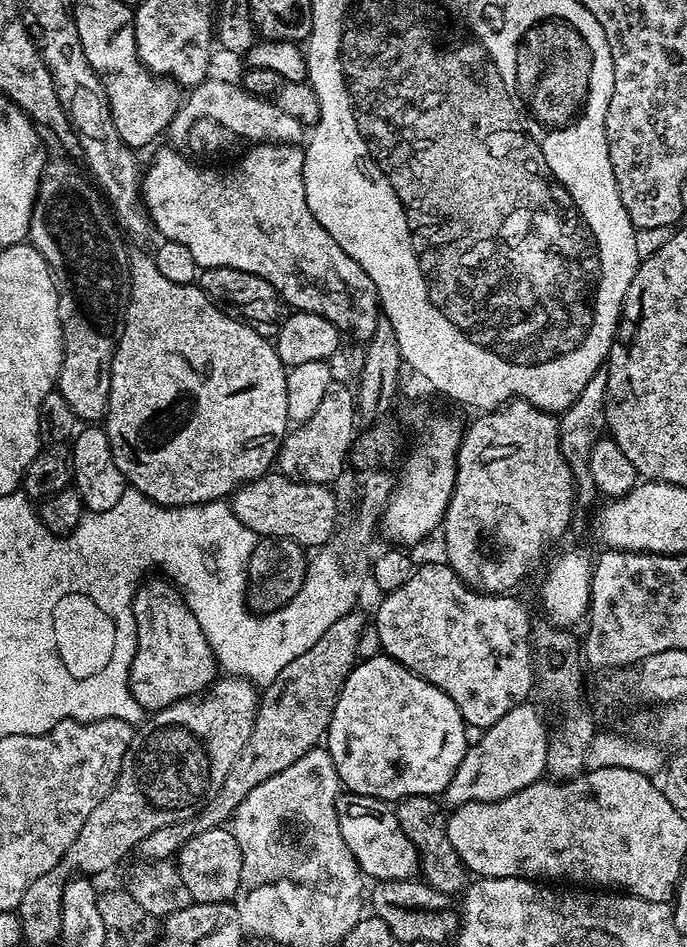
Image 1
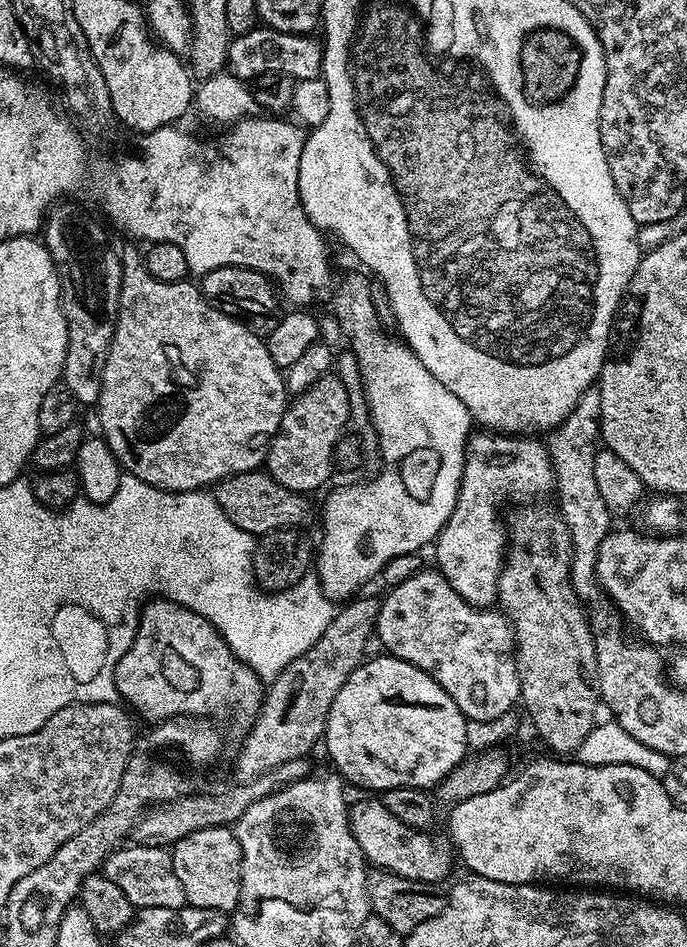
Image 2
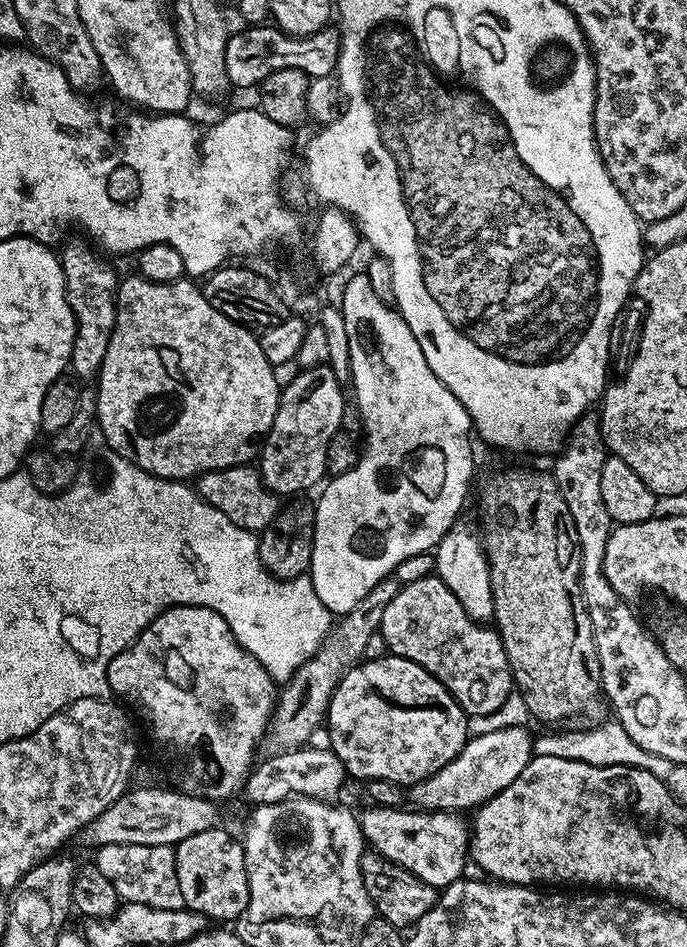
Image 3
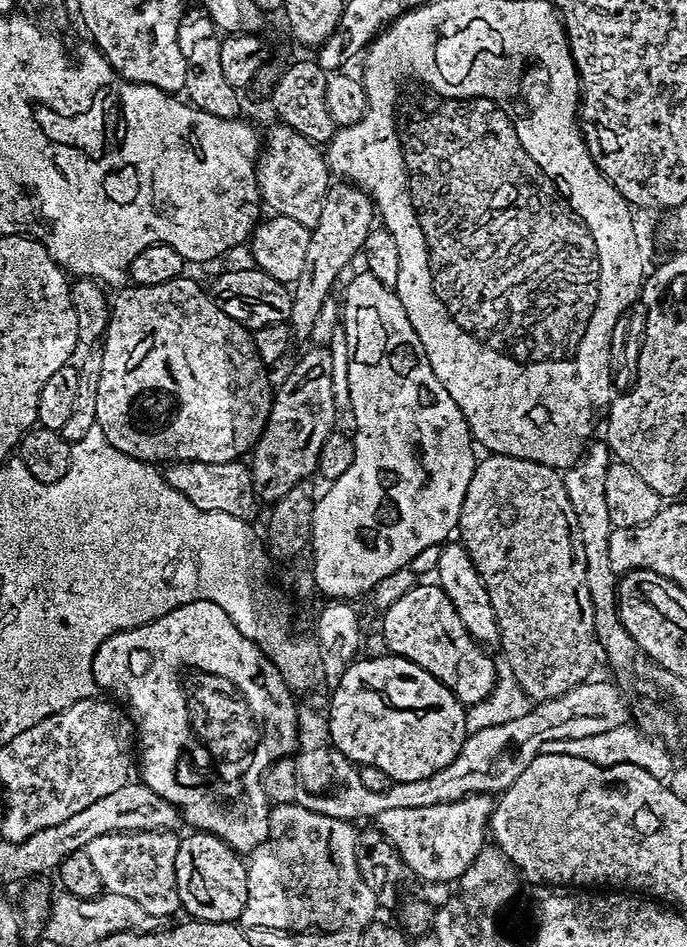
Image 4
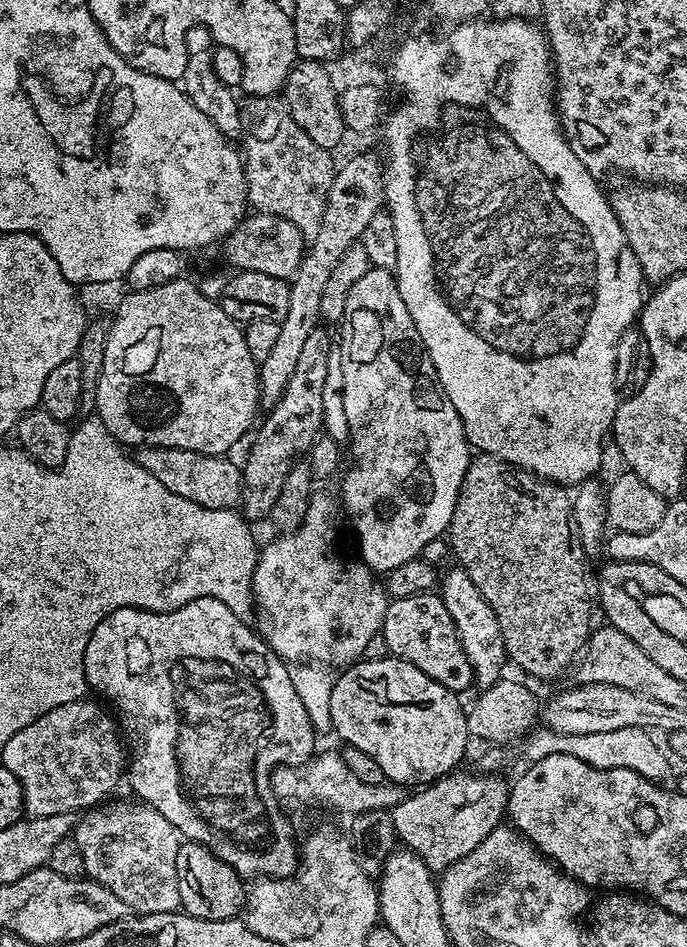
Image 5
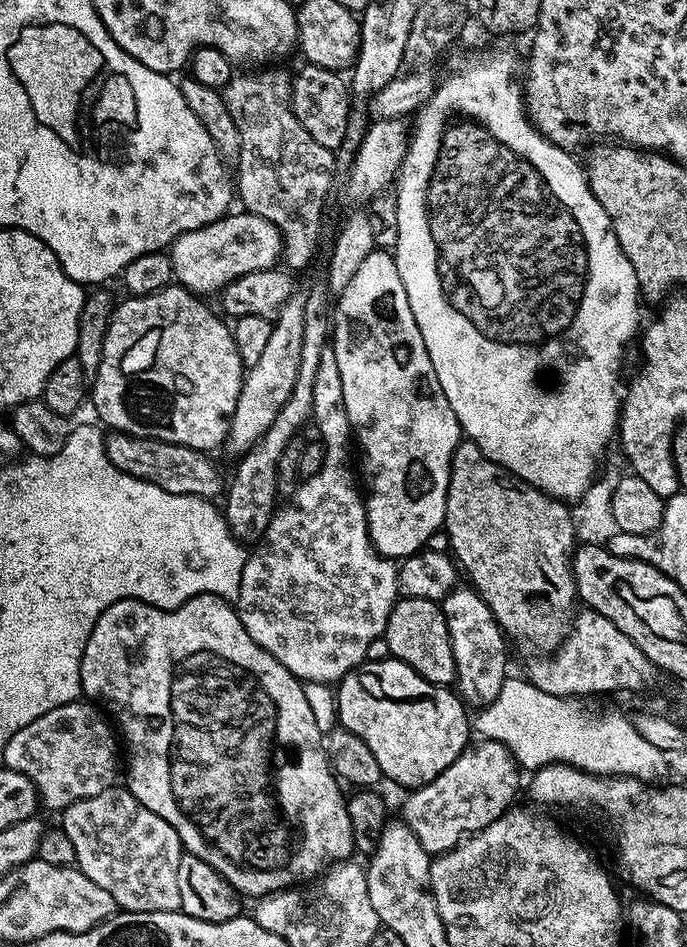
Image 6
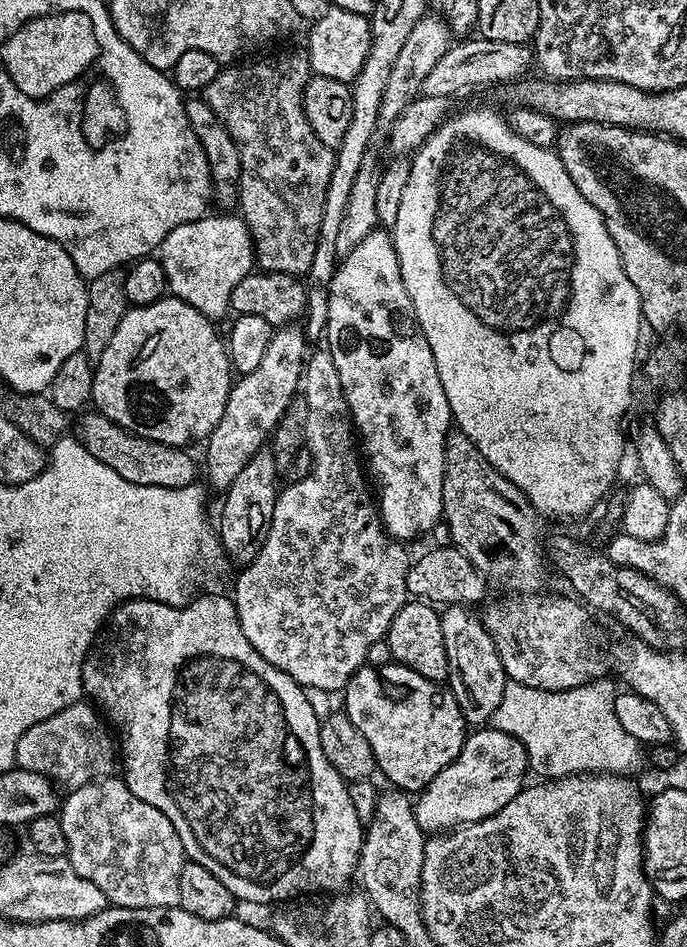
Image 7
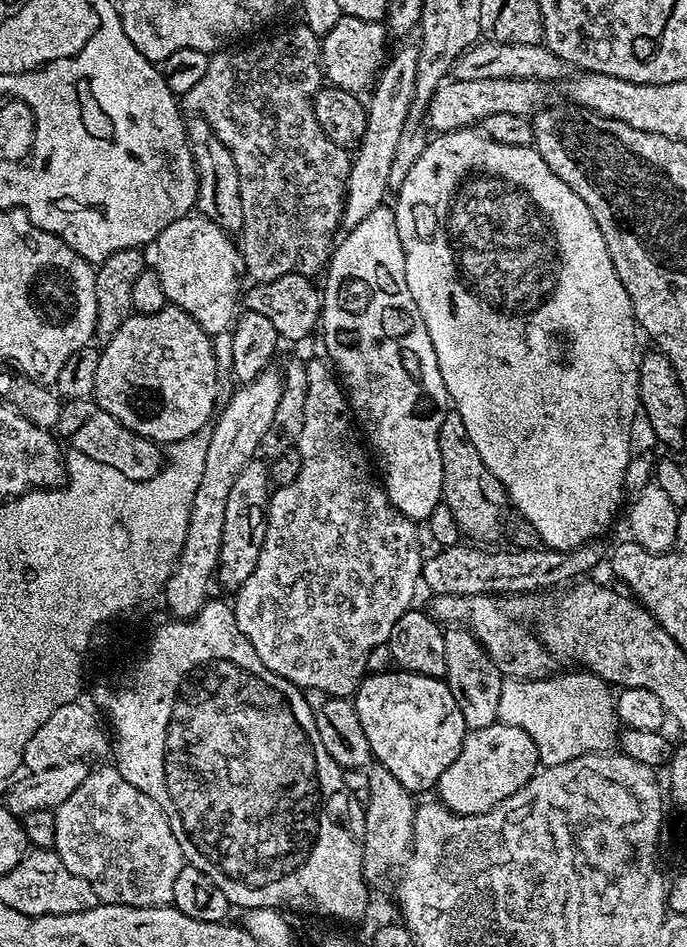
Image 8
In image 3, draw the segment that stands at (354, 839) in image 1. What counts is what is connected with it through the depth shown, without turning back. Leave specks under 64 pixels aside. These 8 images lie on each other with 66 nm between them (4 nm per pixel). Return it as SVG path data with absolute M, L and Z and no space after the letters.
M368 806L364 813L361 811L358 819L367 847L438 890L461 879L464 867L470 864L470 828L465 817L454 812L404 811L403 807L379 806Z

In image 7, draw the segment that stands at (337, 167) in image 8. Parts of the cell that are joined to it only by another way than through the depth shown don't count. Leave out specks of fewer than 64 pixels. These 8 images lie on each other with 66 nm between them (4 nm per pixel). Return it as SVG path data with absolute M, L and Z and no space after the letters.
M303 51L292 52L289 56L272 56L269 60L256 60L253 64L240 63L221 67L214 82L210 82L202 96L207 100L210 110L218 114L226 130L230 130L238 146L238 212L255 244L255 263L265 272L285 272L299 277L307 274L310 262L314 262L326 202L326 188L330 186L330 174L334 174L336 153L318 142L318 134L314 134L314 130L310 130L310 122L306 122L304 91L310 79L310 69L307 55Z

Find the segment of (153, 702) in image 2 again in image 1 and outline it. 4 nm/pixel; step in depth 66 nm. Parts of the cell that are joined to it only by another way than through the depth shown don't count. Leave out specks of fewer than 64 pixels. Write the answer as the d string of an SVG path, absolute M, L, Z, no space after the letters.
M148 578L136 589L132 602L132 613L136 623L136 656L132 659L132 675L128 685L132 697L140 703L141 709L159 710L179 700L196 698L212 687L217 679L218 660L212 651L210 642L204 637L198 618L184 605L184 596L179 588L167 578Z

